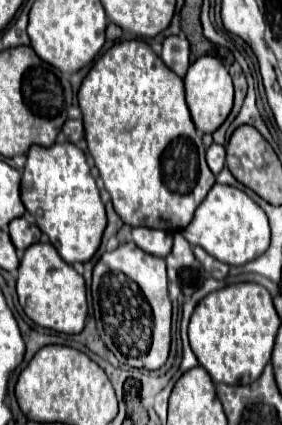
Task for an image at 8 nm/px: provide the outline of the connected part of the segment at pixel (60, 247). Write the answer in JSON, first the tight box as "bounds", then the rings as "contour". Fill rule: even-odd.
{"bounds":[21,142,107,262],"contour":[[[71,142],[63,144],[53,144],[49,148],[43,146],[31,146],[27,152],[27,162],[25,170],[21,176],[21,202],[25,210],[35,218],[35,224],[43,234],[49,236],[49,242],[55,246],[59,256],[67,262],[87,262],[99,248],[103,230],[107,226],[107,216],[105,216],[105,206],[99,198],[99,190],[95,186],[95,180],[91,178],[85,154],[73,146]]]}

